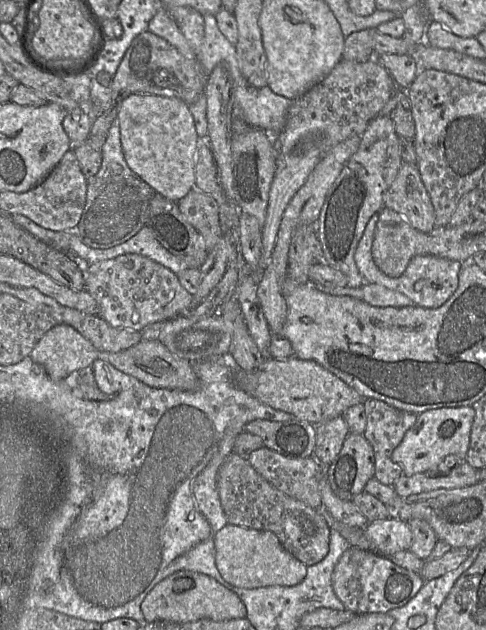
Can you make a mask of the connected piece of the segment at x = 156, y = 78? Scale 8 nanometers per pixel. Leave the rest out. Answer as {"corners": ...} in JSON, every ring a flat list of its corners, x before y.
{"corners":[[148,30,134,38,117,69,112,85,112,106,118,109,122,101,132,94,172,97,191,105,204,93,207,81,208,75,197,59,186,58]]}

